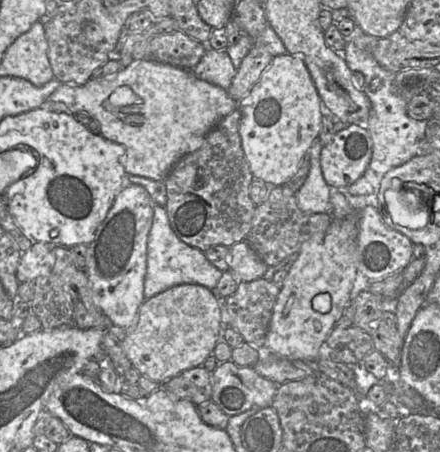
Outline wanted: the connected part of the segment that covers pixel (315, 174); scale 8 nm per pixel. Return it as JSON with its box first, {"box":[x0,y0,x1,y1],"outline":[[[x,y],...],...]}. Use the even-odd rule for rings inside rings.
{"box":[296,139,330,213],"outline":[[[315,139],[308,151],[310,169],[308,176],[296,192],[297,205],[305,213],[330,213],[330,186],[326,183],[320,164],[323,145]]]}

